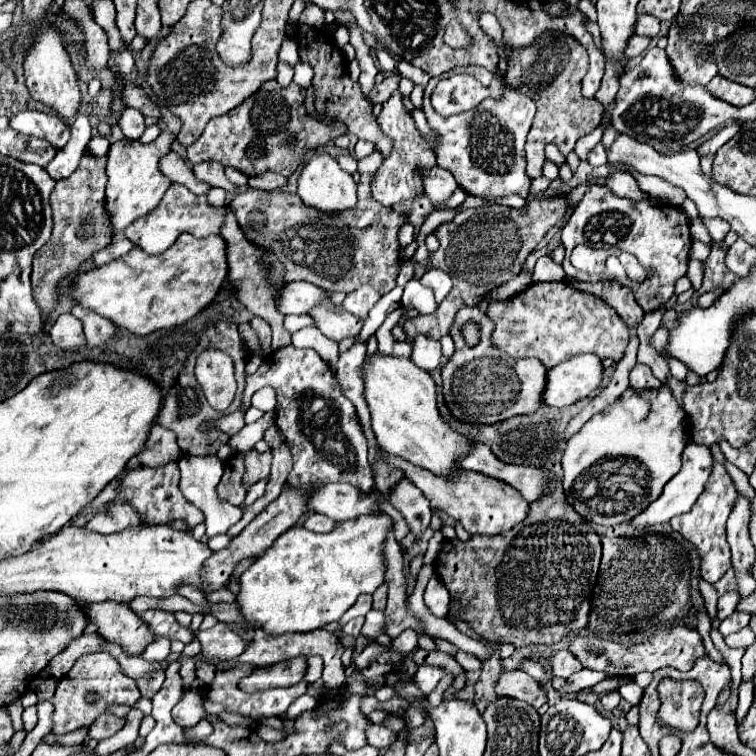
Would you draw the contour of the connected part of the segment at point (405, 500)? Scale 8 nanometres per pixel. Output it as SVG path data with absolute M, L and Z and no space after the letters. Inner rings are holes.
M406 478L398 486L394 486L394 494L390 494L390 498L386 496L382 498L404 514L412 534L420 534L428 528L430 516L432 516L430 504L426 502L424 494L418 488L414 488Z

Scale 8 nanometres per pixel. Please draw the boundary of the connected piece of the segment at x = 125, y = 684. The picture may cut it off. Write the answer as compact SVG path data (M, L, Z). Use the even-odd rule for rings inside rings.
M108 652L86 654L76 660L72 670L58 682L56 694L52 696L54 714L52 714L52 734L66 734L78 728L88 728L100 714L104 714L112 704L134 706L140 700L140 692L134 678L128 678L116 658ZM94 692L98 700L94 704L86 702L86 694Z

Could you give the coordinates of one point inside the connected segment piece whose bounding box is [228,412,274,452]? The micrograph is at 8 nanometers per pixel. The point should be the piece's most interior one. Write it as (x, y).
(245, 439)

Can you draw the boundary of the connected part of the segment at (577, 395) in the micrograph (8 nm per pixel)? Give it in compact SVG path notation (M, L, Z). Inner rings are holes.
M582 354L560 362L546 372L542 402L554 408L566 408L586 398L602 380L602 362L592 354Z

